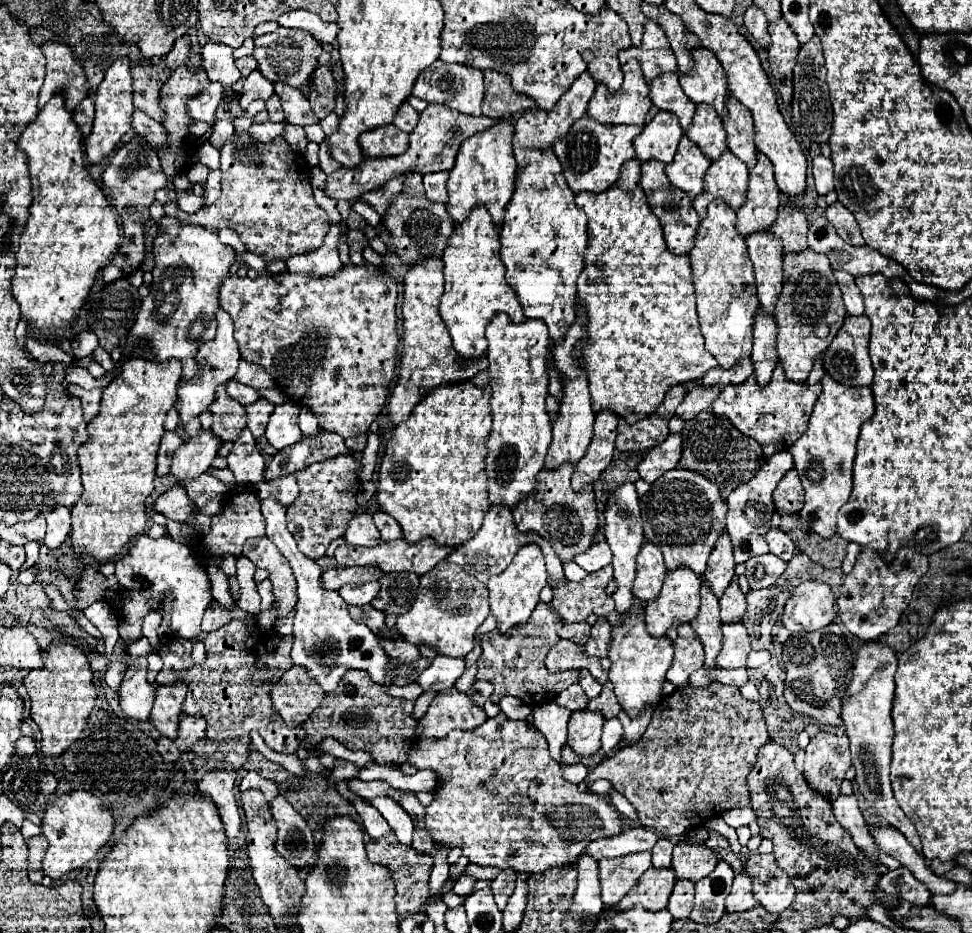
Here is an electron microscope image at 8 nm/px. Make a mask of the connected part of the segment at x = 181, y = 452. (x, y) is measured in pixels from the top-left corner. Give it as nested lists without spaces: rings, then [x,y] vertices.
[[[200,431],[198,435],[184,441],[172,455],[170,473],[176,477],[178,485],[188,479],[196,479],[210,469],[212,459],[218,455],[222,441],[212,431]]]

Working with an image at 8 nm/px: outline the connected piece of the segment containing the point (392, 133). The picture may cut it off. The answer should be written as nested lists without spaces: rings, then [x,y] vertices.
[[[396,125],[378,127],[360,135],[360,147],[366,157],[390,157],[408,149],[408,133]]]

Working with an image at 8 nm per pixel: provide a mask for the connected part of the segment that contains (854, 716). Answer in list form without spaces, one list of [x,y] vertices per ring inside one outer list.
[[[866,641],[858,649],[858,657],[854,663],[854,675],[850,685],[842,697],[842,719],[846,725],[846,735],[850,739],[852,767],[856,769],[856,783],[866,801],[874,801],[876,813],[882,815],[892,827],[902,831],[902,835],[914,845],[914,849],[922,851],[920,837],[914,825],[898,807],[892,787],[890,787],[890,759],[892,759],[892,697],[894,697],[894,673],[898,661],[894,649],[882,645],[880,641]]]

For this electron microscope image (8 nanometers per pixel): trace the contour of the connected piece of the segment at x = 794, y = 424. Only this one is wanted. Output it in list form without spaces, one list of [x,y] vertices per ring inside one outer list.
[[[822,355],[814,363],[814,367],[808,375],[808,381],[802,385],[786,379],[782,363],[778,363],[772,373],[772,381],[766,387],[760,387],[756,377],[752,375],[746,383],[738,385],[738,387],[736,385],[724,387],[718,395],[718,399],[712,403],[712,409],[718,415],[726,415],[740,433],[756,439],[762,445],[764,455],[774,455],[782,449],[790,449],[794,445],[794,441],[806,431],[812,407],[814,407],[818,395],[822,393],[822,385],[820,385],[822,377],[824,377]]]

